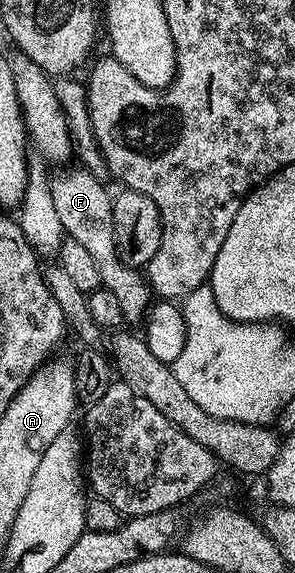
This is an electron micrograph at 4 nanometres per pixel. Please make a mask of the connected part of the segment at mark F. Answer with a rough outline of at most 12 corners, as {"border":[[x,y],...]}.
{"border":[[90,170],[49,179],[64,233],[91,252],[125,322],[151,307],[146,275],[118,255],[113,198]]}

